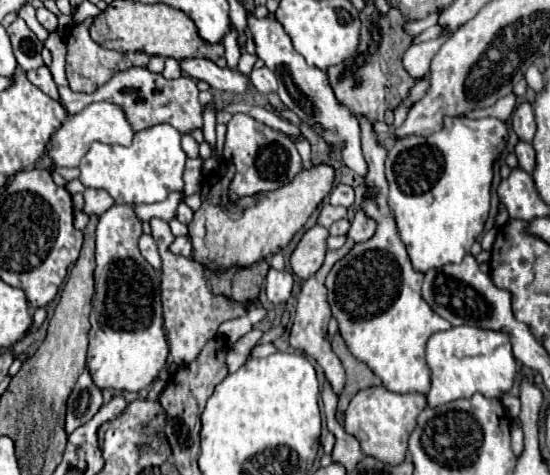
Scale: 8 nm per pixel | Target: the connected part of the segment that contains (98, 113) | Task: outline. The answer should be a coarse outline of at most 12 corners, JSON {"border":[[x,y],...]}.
{"border":[[93,102],[51,138],[57,166],[79,166],[93,142],[129,146],[119,106]]}

